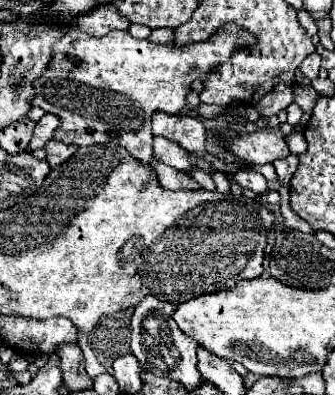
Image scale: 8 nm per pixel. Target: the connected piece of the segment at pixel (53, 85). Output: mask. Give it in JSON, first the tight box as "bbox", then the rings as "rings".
{"bbox":[31,24,255,164],"rings":[[[235,24],[223,26],[207,42],[185,48],[137,40],[129,32],[119,30],[103,38],[69,30],[55,42],[47,70],[35,78],[35,98],[31,98],[31,106],[59,116],[61,126],[53,138],[63,144],[91,146],[93,142],[115,142],[131,152],[137,162],[149,164],[153,158],[151,116],[155,112],[177,114],[185,108],[185,96],[195,78],[201,78],[213,66],[229,60],[237,48],[253,42],[255,38]]]}

